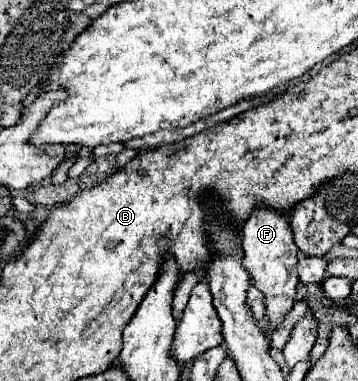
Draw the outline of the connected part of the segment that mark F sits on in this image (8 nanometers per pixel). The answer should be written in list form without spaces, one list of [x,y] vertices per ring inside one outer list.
[[[255,207],[255,211],[249,215],[249,219],[243,223],[243,267],[251,273],[253,285],[265,295],[265,305],[267,305],[267,331],[273,331],[283,315],[291,311],[295,303],[295,287],[299,283],[297,277],[297,259],[299,259],[299,249],[293,241],[291,225],[289,219],[283,211],[271,209],[271,207]]]

